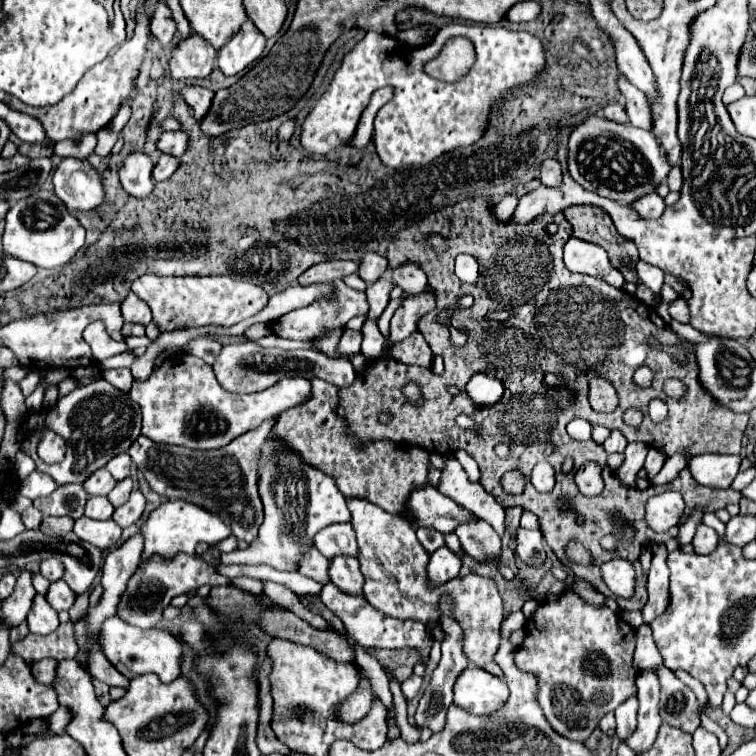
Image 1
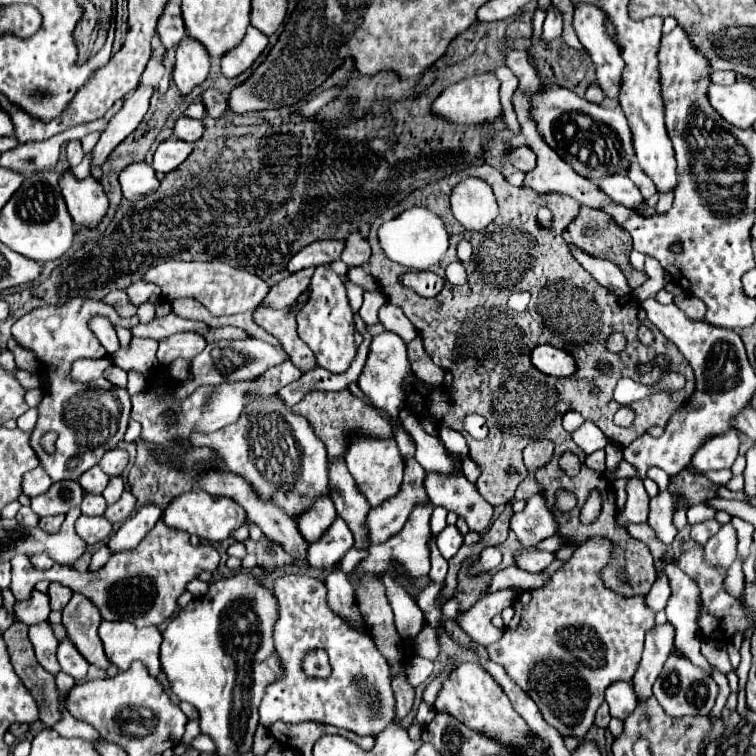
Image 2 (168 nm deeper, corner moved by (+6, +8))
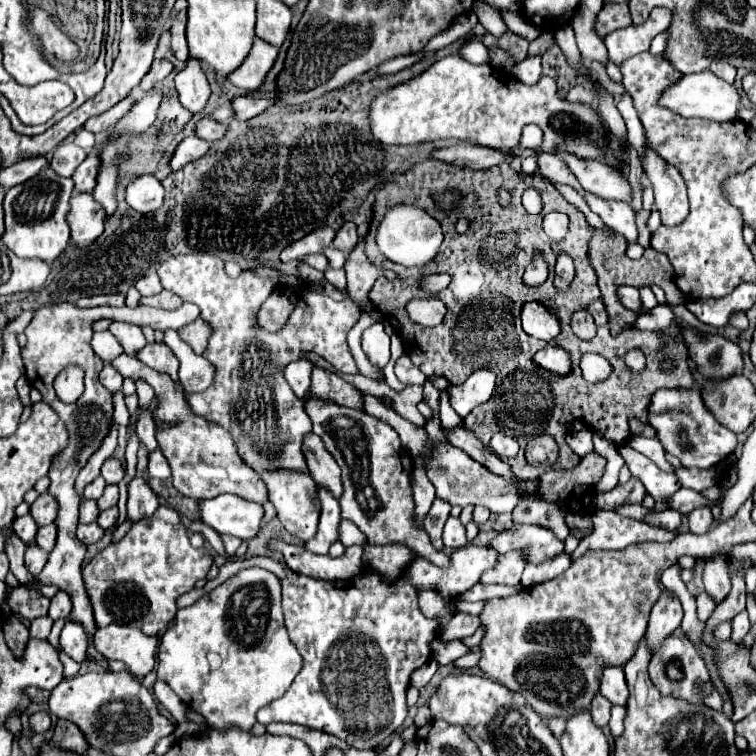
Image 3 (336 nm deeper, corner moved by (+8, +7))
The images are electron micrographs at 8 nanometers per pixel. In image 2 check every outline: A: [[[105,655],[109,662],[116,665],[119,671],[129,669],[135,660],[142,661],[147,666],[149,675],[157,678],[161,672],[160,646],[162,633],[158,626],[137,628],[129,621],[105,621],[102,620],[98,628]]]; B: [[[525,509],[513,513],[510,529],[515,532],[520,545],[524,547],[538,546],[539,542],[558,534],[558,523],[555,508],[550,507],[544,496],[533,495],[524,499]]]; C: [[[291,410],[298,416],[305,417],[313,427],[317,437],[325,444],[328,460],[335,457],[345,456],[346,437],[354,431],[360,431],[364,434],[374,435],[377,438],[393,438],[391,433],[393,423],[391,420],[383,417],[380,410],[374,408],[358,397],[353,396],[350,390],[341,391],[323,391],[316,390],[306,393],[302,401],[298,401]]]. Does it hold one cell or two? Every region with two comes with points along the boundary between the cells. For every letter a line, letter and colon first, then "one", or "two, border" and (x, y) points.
A: one
B: one
C: one

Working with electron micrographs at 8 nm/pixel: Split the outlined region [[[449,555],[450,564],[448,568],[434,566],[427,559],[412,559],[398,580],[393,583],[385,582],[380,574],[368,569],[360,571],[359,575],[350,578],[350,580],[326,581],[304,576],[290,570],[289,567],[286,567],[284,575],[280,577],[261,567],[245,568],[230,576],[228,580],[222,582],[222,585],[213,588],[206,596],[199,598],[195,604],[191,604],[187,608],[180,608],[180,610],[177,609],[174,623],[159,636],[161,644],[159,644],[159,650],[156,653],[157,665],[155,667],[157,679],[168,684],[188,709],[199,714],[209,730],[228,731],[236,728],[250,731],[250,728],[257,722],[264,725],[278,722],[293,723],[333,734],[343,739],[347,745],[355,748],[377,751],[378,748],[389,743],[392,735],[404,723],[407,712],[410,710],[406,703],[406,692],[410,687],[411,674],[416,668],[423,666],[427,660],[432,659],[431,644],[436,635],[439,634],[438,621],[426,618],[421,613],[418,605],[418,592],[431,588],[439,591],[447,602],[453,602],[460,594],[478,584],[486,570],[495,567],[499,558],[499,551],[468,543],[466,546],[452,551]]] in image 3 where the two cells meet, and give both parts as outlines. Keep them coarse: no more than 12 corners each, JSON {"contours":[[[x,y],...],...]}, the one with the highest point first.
{"contours":[[[499,551],[448,568],[412,559],[393,583],[280,576],[303,663],[256,721],[386,746],[432,659],[447,602]],[[280,577],[177,609],[157,679],[209,730],[250,731],[303,663]]]}

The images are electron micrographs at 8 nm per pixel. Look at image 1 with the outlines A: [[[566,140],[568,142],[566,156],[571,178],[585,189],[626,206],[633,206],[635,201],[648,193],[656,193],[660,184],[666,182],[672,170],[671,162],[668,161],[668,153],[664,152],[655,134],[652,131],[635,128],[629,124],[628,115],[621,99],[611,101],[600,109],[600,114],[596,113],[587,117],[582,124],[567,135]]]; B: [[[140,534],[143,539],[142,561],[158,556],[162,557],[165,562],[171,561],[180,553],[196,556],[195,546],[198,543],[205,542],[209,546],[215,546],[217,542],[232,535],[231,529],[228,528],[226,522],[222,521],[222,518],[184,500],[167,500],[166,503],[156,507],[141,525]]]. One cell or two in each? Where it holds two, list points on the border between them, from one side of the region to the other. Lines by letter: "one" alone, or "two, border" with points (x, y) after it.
A: two, border (600, 114), (617, 122), (628, 123)
B: one

